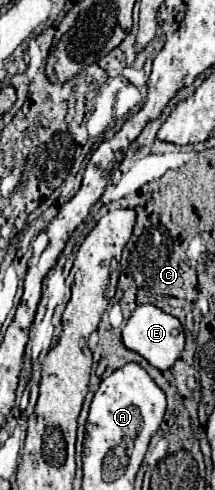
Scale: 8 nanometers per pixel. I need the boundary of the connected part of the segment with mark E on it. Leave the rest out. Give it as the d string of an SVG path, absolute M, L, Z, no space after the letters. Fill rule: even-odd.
M144 304L132 312L126 328L122 330L122 342L128 350L134 350L142 358L146 358L150 366L164 372L172 368L172 364L180 358L184 350L184 328L176 316L160 310L154 304Z

